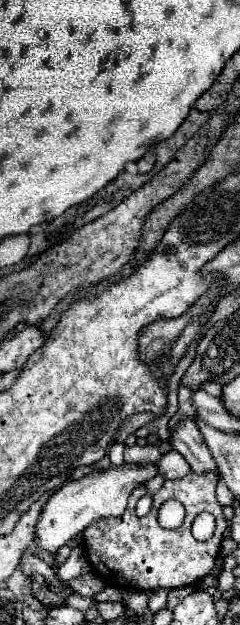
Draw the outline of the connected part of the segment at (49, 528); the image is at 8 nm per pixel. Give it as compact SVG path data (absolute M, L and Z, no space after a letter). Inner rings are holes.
M119 465L119 467L109 467L105 473L99 475L87 475L77 481L69 481L61 489L57 489L49 501L45 503L37 525L35 525L35 543L43 551L55 555L63 545L67 545L73 537L83 533L91 523L99 519L109 519L117 517L125 511L127 499L131 495L131 489L139 483L145 483L147 479L157 475L157 467L151 465Z

